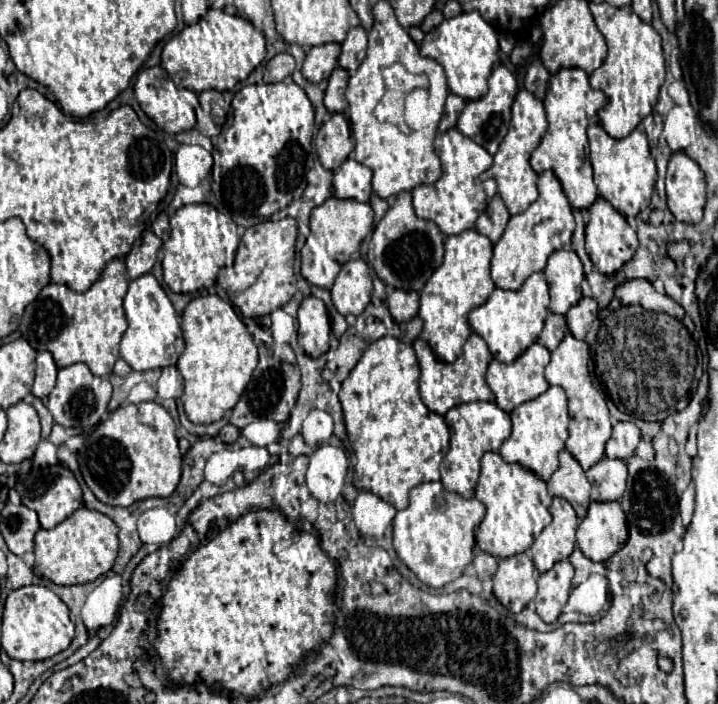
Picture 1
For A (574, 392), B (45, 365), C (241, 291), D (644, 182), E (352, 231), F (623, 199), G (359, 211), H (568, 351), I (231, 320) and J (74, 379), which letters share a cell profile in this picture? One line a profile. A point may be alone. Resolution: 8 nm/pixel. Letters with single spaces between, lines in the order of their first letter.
A H
B
C
D F
E G
I
J

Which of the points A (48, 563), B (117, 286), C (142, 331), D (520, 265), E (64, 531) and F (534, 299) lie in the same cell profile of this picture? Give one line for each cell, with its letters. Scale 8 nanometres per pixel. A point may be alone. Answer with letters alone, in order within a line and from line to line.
A E
B
C
D
F

